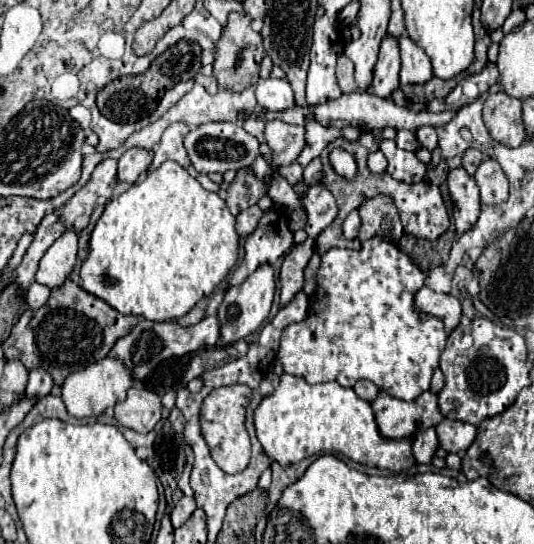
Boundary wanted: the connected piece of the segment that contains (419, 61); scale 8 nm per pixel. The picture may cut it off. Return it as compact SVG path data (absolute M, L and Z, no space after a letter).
M407 36L399 38L401 48L401 86L423 84L433 78L429 56Z

